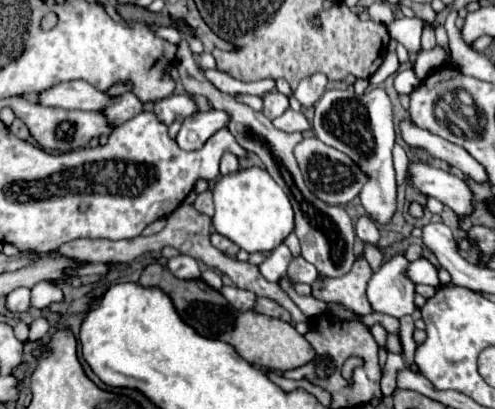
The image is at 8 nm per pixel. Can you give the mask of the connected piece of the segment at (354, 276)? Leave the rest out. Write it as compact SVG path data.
M357 258L353 268L339 278L319 278L317 292L319 300L327 304L339 304L353 312L357 318L371 314L371 304L367 300L367 280L371 280L373 270L365 258Z

